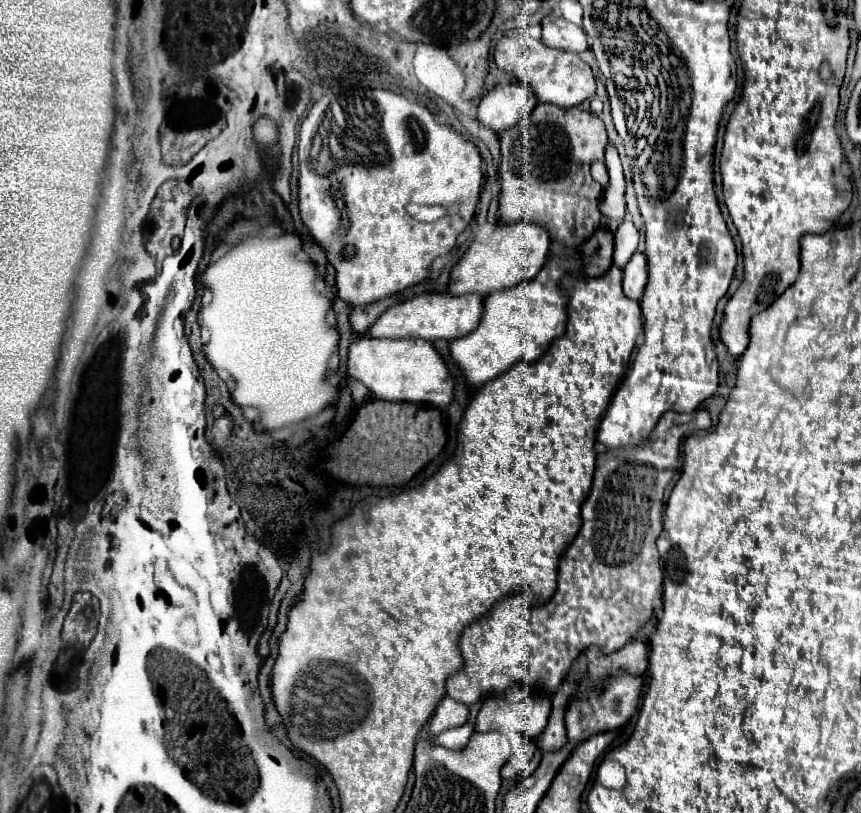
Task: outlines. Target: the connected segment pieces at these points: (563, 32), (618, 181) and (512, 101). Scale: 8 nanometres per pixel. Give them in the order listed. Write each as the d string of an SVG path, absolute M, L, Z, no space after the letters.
M553 16L543 18L543 42L549 44L551 48L561 48L577 54L589 48L587 36L581 26L575 26L563 18Z
M611 144L607 146L605 164L607 164L607 170L609 170L609 182L603 188L603 196L599 200L599 210L607 218L623 218L625 210L627 210L625 176L623 176L623 168L621 168L617 148L611 146Z
M513 82L513 84L499 84L489 90L477 108L477 118L487 128L495 132L503 132L511 124L523 120L527 112L531 112L537 104L537 96L529 84Z

